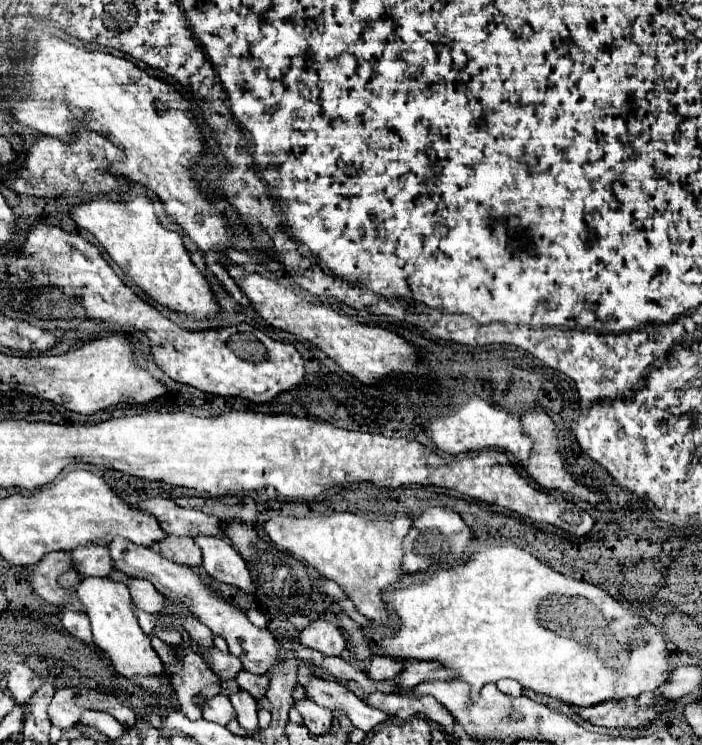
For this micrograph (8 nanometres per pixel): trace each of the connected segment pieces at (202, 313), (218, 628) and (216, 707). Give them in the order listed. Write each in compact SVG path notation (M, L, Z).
M146 194L130 196L126 202L110 198L86 200L70 206L70 216L78 226L92 232L112 256L112 260L124 270L124 274L130 276L132 282L158 304L192 318L212 318L220 310L216 298L212 296L210 284L192 264L182 236L162 226L154 200L150 200Z
M116 538L108 544L108 550L110 550L114 566L120 572L124 572L132 578L144 578L144 580L152 582L156 586L156 590L162 592L166 598L184 602L202 624L206 624L216 636L222 636L228 642L230 654L240 658L240 662L244 664L244 670L248 670L252 674L266 674L266 670L278 662L278 642L276 642L274 634L270 634L266 628L254 626L240 608L224 602L216 592L206 588L200 582L198 574L192 572L192 568L176 564L176 562L164 558L162 554L158 554L156 550L132 544L130 540Z
M218 694L218 696L214 696L212 700L206 702L202 716L204 716L204 720L208 720L208 722L216 722L216 724L226 726L232 718L236 718L236 712L234 712L230 700L228 700L226 696Z

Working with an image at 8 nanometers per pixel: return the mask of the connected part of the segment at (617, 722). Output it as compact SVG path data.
M654 691L643 692L636 700L612 700L592 708L572 708L580 718L606 728L636 728L654 720L660 712L670 706L660 694Z

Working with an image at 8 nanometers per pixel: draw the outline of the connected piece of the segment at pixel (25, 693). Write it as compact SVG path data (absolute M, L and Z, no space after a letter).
M16 664L12 670L6 672L8 690L12 692L12 698L18 704L28 702L28 698L40 688L40 676L30 670L26 664Z

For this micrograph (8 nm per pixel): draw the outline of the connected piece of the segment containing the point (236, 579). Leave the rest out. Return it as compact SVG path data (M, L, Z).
M200 534L194 538L194 542L202 548L202 568L212 578L216 578L218 582L238 586L244 592L254 592L250 572L242 556L232 548L226 538Z

